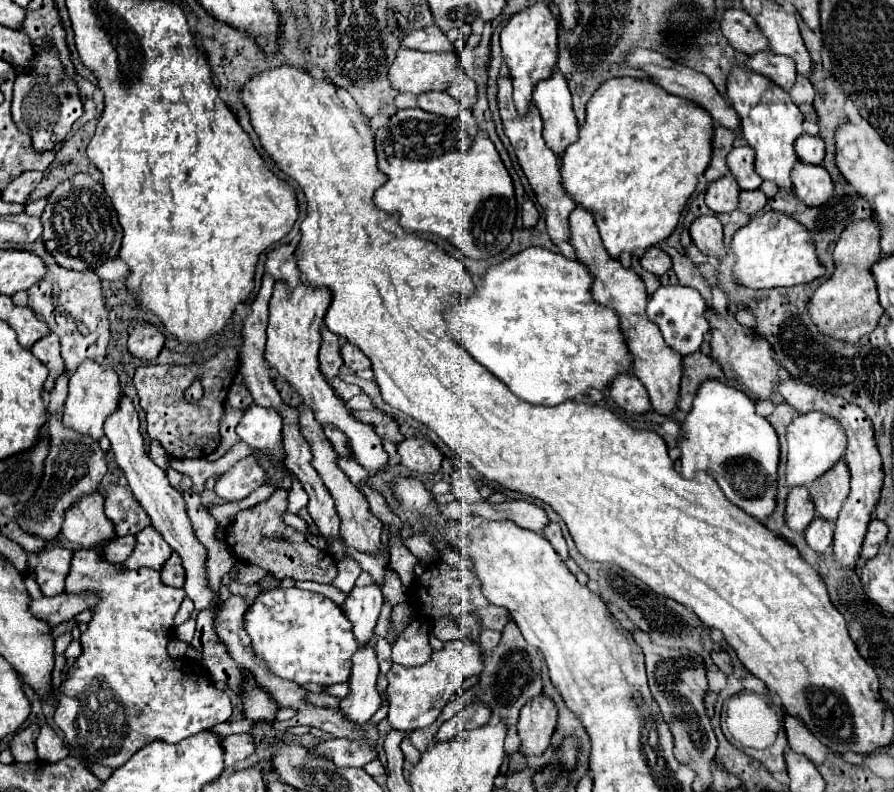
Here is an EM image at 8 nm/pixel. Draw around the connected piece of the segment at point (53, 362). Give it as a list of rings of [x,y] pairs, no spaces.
[[[48,334],[40,342],[36,342],[36,346],[32,346],[32,354],[50,370],[50,376],[44,384],[44,390],[50,392],[56,384],[56,378],[64,374],[64,362],[60,356],[60,340],[56,338],[56,334]]]

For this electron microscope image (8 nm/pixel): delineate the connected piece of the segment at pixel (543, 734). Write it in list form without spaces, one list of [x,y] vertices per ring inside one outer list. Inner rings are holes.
[[[540,694],[540,698],[532,698],[532,702],[522,706],[516,728],[526,756],[542,756],[548,750],[556,720],[556,704],[546,694]]]

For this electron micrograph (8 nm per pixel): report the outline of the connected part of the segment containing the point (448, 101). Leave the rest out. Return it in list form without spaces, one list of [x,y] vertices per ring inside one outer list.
[[[424,92],[418,96],[418,108],[438,116],[456,118],[462,106],[448,92]]]

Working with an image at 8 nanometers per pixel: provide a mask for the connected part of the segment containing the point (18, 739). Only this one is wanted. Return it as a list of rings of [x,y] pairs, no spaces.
[[[32,724],[24,730],[20,730],[12,742],[10,742],[10,752],[14,756],[16,762],[32,762],[32,760],[38,760],[38,754],[36,754],[36,738],[40,734],[40,726]]]

